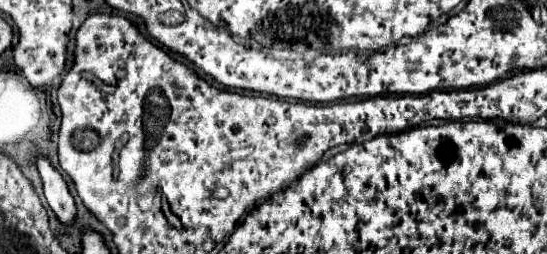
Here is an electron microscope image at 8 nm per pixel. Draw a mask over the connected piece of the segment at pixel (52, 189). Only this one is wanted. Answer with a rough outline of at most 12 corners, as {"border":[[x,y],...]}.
{"border":[[38,157],[44,195],[66,229],[76,223],[76,203],[64,177]]}

